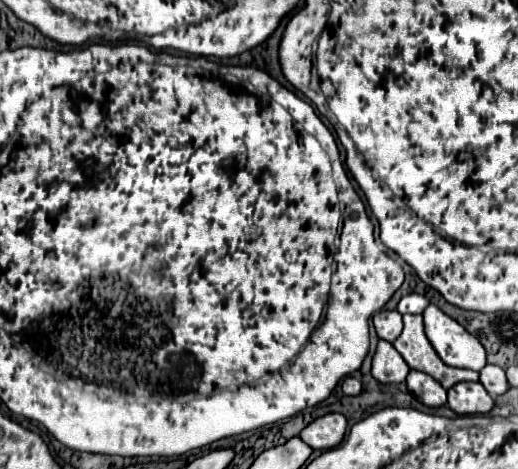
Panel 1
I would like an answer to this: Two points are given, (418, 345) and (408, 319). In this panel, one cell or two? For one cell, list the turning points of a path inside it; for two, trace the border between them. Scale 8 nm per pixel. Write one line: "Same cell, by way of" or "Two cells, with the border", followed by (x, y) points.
Same cell, by way of (413, 326)

